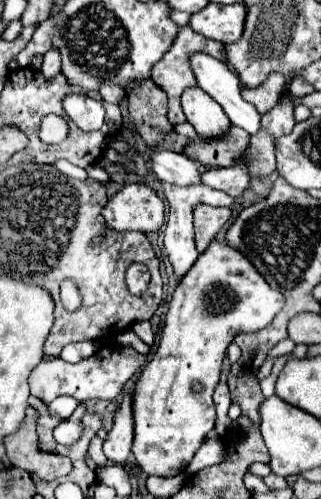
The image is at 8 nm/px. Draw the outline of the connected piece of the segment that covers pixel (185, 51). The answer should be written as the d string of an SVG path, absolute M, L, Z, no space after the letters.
M182 26L178 38L176 38L174 44L172 44L172 48L170 48L170 50L164 54L164 58L162 58L160 62L156 62L156 66L152 68L152 80L168 94L168 120L170 120L170 124L174 124L174 126L186 122L186 116L184 116L184 112L182 112L182 108L180 108L180 96L182 96L182 92L184 92L186 88L190 88L190 86L196 86L196 76L192 74L192 68L190 68L190 56L192 56L194 52L204 52L204 54L210 54L210 56L214 56L216 60L222 60L222 62L224 62L224 44L212 42L210 38L204 38L202 34L196 34L190 26Z

